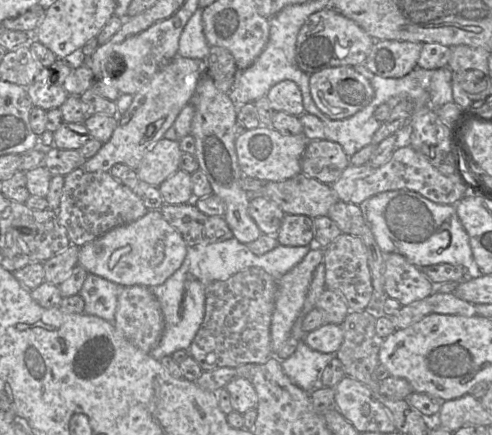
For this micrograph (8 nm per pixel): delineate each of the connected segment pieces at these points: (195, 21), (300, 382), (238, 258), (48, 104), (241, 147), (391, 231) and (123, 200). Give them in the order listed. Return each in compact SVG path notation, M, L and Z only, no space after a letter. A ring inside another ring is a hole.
M198 8L183 28L179 39L177 56L184 58L205 60L210 53L203 30L202 12L204 8Z
M300 340L295 352L281 360L281 365L284 373L294 384L311 392L319 385L322 370L334 356L334 354L313 350Z
M235 238L223 242L188 247L186 257L181 267L162 285L150 288L157 297L164 317L164 331L159 344L150 352L157 360L172 355L180 349L188 350L205 317L205 291L209 284L215 281L229 279L236 273L251 267L259 267L279 280L289 272L311 250L311 246L278 245L273 250L257 256L246 244Z
M58 59L51 66L44 67L27 87L33 106L44 110L60 108L69 97L64 87L65 80L75 65L81 64L74 59Z
M271 126L246 130L235 139L239 167L245 176L260 181L288 180L302 173L301 158L308 142L304 134L283 135Z
M400 189L371 197L364 204L364 215L384 254L400 254L418 268L436 264L473 268L469 237L457 216L455 205L438 204L417 192Z
M78 168L64 176L58 219L67 231L71 245L82 247L118 226L139 220L147 212L143 201L133 190L110 172L87 172Z

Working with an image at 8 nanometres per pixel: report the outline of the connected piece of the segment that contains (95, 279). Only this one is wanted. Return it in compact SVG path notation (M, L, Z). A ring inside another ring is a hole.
M88 274L79 292L85 302L84 313L113 323L118 297L123 288L124 286L100 276Z

